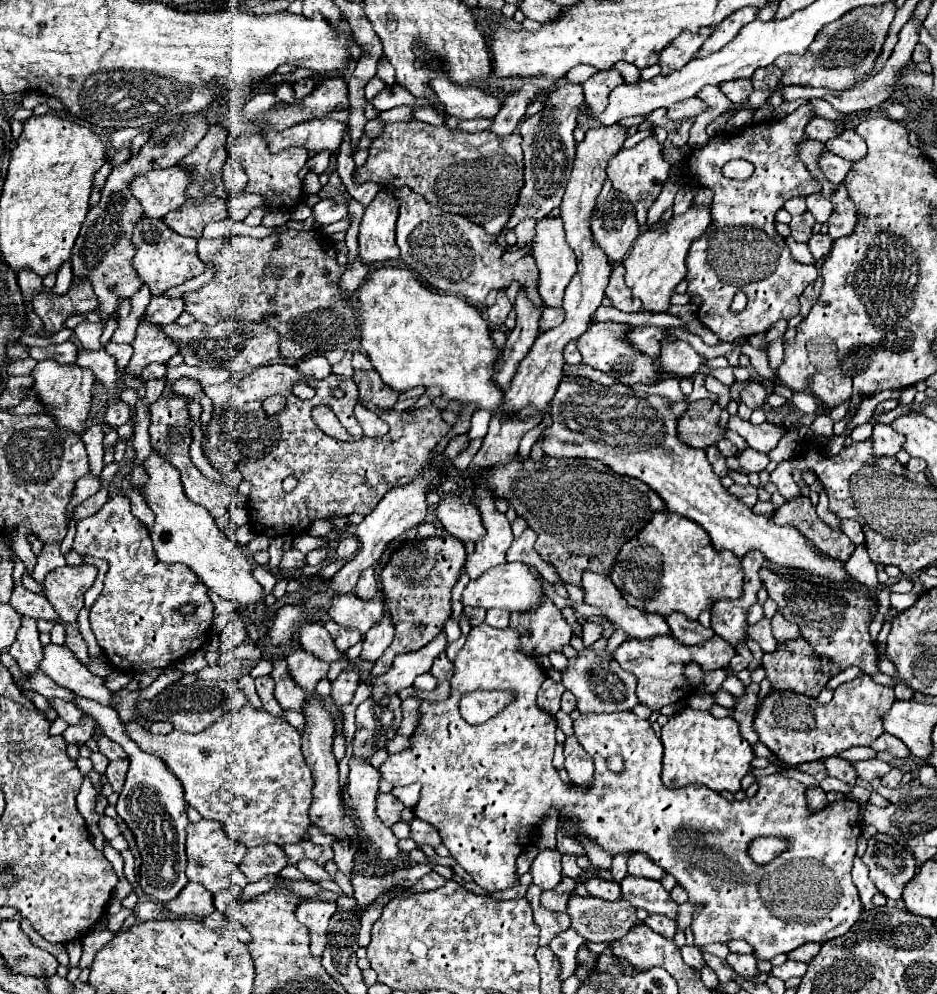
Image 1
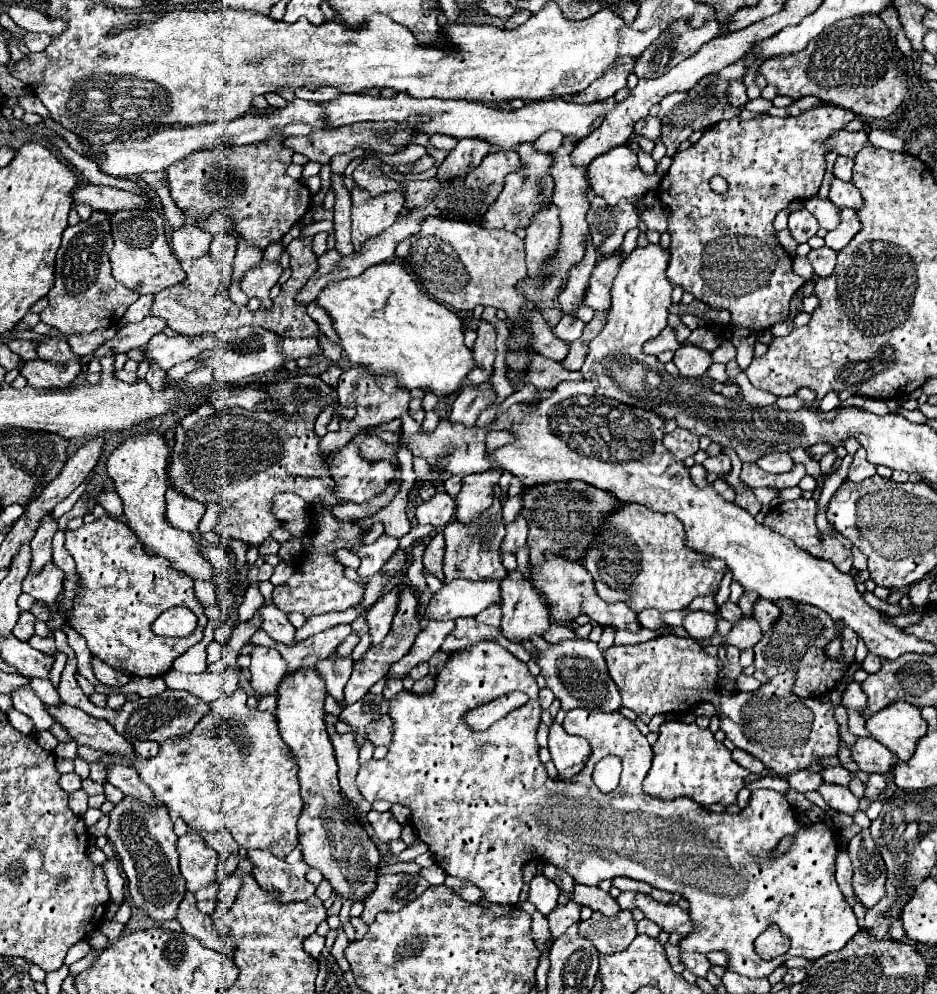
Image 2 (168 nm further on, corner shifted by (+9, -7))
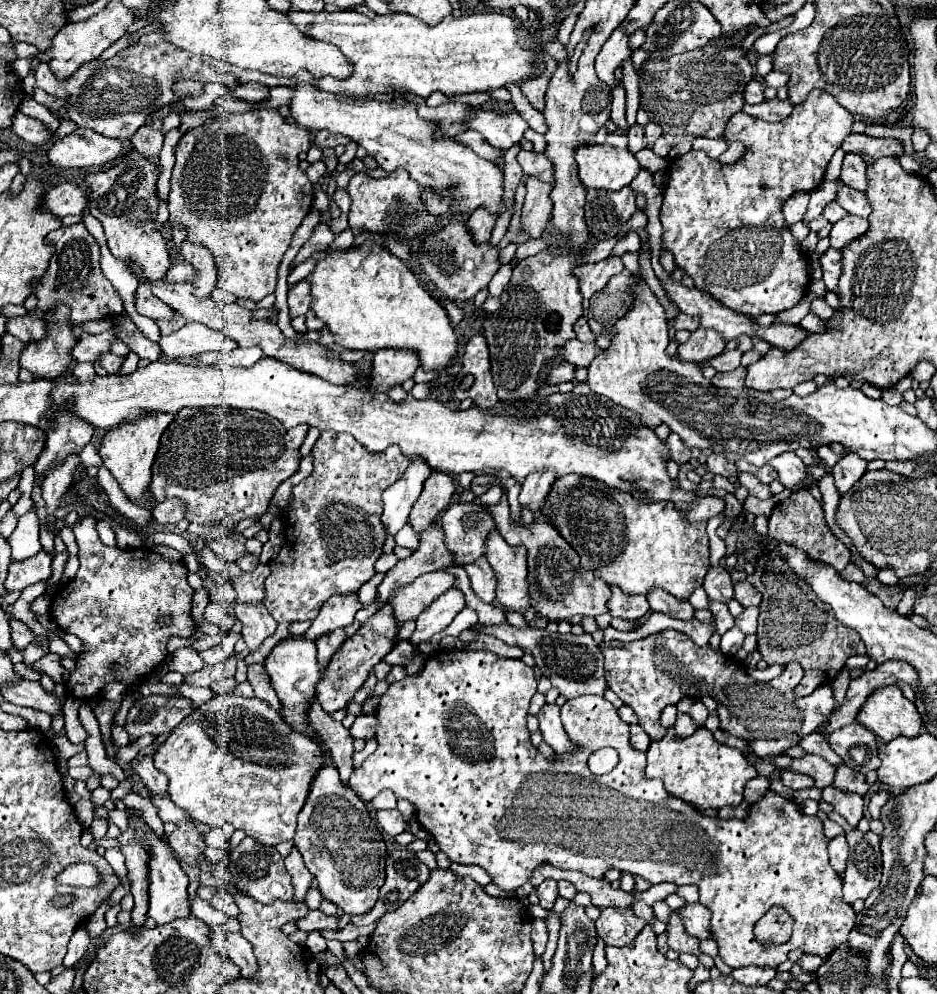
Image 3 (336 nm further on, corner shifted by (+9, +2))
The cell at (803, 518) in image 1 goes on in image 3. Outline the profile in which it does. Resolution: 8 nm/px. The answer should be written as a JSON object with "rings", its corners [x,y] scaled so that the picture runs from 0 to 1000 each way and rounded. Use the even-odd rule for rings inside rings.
{"rings":[[[851,494],[842,502],[827,508],[827,512],[821,520],[821,540],[831,546],[840,546],[844,550],[859,554],[863,562],[887,568],[893,574],[900,574],[906,566],[906,552],[893,540],[889,540],[889,536],[885,534],[885,530],[878,522],[876,506],[872,502],[868,502],[868,498],[863,494]]]}

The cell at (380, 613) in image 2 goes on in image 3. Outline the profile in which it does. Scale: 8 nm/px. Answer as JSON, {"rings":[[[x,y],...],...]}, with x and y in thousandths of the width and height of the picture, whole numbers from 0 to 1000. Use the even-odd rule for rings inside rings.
{"rings":[[[464,522],[454,536],[449,536],[449,548],[445,550],[445,554],[441,554],[441,558],[436,558],[434,562],[426,564],[409,582],[409,587],[402,593],[404,605],[413,607],[415,599],[430,589],[436,589],[441,582],[460,576],[460,574],[475,574],[477,570],[486,568],[483,566],[483,558],[475,548],[473,542],[473,534],[471,534],[471,524]]]}

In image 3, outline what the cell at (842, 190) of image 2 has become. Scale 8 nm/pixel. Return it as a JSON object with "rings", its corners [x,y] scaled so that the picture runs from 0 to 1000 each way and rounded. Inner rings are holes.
{"rings":[[[898,184],[898,196],[893,196],[893,204],[908,216],[915,216],[915,218],[927,218],[927,214],[932,212],[923,194],[919,192],[910,192],[908,188],[902,188]]]}

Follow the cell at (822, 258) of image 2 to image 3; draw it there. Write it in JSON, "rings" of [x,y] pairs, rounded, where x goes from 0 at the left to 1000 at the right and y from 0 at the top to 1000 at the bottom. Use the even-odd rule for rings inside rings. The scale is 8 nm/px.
{"rings":[[[885,251],[878,259],[876,259],[876,271],[878,271],[878,283],[883,287],[885,293],[893,295],[893,285],[895,285],[895,279],[898,279],[898,253],[889,253]]]}

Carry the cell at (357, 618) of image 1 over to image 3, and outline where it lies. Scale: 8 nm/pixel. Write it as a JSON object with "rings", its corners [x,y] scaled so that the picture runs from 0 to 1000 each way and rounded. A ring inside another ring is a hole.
{"rings":[[[343,434],[340,442],[334,448],[334,476],[311,492],[308,514],[302,514],[304,522],[304,546],[296,560],[287,564],[289,578],[283,582],[283,611],[296,627],[315,627],[315,625],[334,625],[343,609],[355,597],[383,595],[392,582],[400,578],[400,564],[407,560],[413,534],[407,526],[407,498],[409,494],[428,482],[432,470],[436,468],[434,460],[415,450],[402,458],[390,454],[375,438],[360,438],[358,434]],[[355,440],[368,440],[358,446]]]}

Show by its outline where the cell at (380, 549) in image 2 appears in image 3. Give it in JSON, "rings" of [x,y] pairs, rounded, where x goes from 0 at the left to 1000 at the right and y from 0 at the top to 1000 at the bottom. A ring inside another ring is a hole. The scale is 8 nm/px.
{"rings":[[[441,460],[430,480],[424,486],[419,486],[413,494],[409,494],[409,506],[411,506],[409,526],[415,538],[422,538],[434,526],[436,514],[441,506],[447,502],[451,486],[458,480],[458,476],[460,470],[451,462]]]}

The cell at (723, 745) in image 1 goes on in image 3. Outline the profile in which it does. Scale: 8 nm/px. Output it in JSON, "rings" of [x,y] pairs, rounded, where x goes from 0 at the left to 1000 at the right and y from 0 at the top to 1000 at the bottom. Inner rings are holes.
{"rings":[[[752,731],[744,733],[737,741],[723,741],[718,733],[705,745],[697,745],[691,754],[691,782],[705,784],[714,800],[729,804],[744,816],[787,812],[793,806],[793,792],[799,784],[808,782],[806,772],[784,752],[776,752],[761,743]]]}

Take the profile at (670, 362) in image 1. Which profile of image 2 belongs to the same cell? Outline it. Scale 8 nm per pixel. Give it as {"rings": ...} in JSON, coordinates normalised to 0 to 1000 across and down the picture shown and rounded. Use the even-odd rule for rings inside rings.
{"rings":[[[727,348],[723,354],[720,354],[720,360],[718,360],[720,368],[725,370],[727,378],[731,380],[746,380],[755,374],[755,370],[759,368],[759,356],[744,350],[744,348]]]}

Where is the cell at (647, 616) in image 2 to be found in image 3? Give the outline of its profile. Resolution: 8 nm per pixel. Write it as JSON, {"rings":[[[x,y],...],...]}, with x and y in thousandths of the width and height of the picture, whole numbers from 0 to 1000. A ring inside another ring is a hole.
{"rings":[[[650,589],[650,593],[652,593],[652,603],[648,605],[648,613],[652,621],[676,625],[693,615],[688,599],[669,599],[658,589]]]}

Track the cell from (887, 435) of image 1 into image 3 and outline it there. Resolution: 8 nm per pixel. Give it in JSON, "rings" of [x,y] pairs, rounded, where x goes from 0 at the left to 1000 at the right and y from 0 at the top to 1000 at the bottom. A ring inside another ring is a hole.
{"rings":[[[900,458],[898,464],[889,470],[889,484],[895,498],[904,496],[923,476],[923,462],[915,462],[915,458]]]}

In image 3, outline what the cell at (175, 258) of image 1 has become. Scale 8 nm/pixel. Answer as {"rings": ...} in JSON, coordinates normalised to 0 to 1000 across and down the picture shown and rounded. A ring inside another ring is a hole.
{"rings":[[[146,150],[136,152],[118,170],[95,174],[89,180],[95,192],[93,212],[110,226],[118,255],[125,261],[150,265],[150,269],[155,271],[155,279],[159,281],[174,281],[178,271],[182,269],[178,242],[170,232],[163,232],[170,206],[168,180],[170,180],[168,166],[155,160]]]}

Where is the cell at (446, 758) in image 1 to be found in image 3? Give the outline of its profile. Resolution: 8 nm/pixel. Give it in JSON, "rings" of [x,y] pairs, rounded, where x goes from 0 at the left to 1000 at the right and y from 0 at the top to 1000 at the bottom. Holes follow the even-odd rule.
{"rings":[[[492,653],[492,655],[469,655],[462,661],[456,663],[454,671],[445,677],[445,679],[434,679],[432,683],[419,687],[413,697],[407,701],[404,705],[404,713],[402,713],[402,754],[400,758],[383,772],[377,776],[375,784],[372,784],[372,792],[387,804],[387,806],[396,806],[407,792],[417,794],[422,798],[422,802],[428,804],[436,804],[443,814],[445,814],[445,822],[447,828],[464,842],[464,846],[469,848],[471,856],[481,862],[486,868],[494,868],[494,870],[511,870],[515,872],[526,888],[539,896],[550,896],[552,892],[560,890],[569,878],[571,872],[586,868],[590,872],[597,874],[612,874],[612,876],[620,876],[629,882],[641,884],[650,874],[658,874],[658,876],[669,876],[673,880],[682,880],[686,884],[691,884],[693,888],[708,888],[708,886],[716,886],[720,890],[744,890],[746,892],[746,900],[748,900],[748,908],[761,919],[759,921],[759,939],[761,945],[767,951],[767,961],[772,963],[772,967],[787,975],[787,973],[795,973],[795,971],[812,971],[812,973],[829,973],[836,967],[840,967],[840,959],[848,953],[855,953],[859,959],[868,959],[868,961],[876,961],[878,965],[883,961],[887,961],[895,951],[902,949],[906,937],[910,935],[912,929],[912,916],[906,908],[900,906],[898,900],[898,884],[895,880],[889,876],[889,872],[885,870],[885,862],[883,862],[883,848],[885,844],[878,840],[878,828],[874,822],[861,822],[855,818],[853,812],[848,812],[846,806],[836,804],[834,800],[829,800],[827,796],[819,796],[819,800],[814,804],[810,804],[806,810],[801,810],[801,816],[797,820],[797,824],[789,826],[789,824],[765,824],[765,822],[752,822],[750,818],[746,818],[742,812],[737,812],[735,808],[716,802],[710,798],[708,788],[703,786],[691,786],[688,782],[688,758],[678,756],[671,749],[671,729],[663,725],[663,721],[658,719],[658,713],[646,705],[644,701],[637,699],[624,699],[624,701],[616,701],[616,703],[607,703],[601,709],[601,731],[607,739],[609,747],[618,747],[618,758],[614,758],[612,762],[612,776],[601,776],[599,772],[594,772],[597,764],[594,762],[580,762],[565,745],[565,735],[560,731],[560,719],[565,715],[565,705],[569,701],[569,697],[573,695],[573,683],[569,679],[569,673],[562,671],[558,665],[554,663],[535,663],[528,661],[522,655],[505,655],[505,653]],[[641,752],[654,752],[661,758],[661,770],[648,778],[641,780],[639,784],[635,784],[631,780],[631,776],[626,774],[626,762],[631,760],[631,756],[641,754]],[[825,910],[836,910],[842,921],[848,925],[848,933],[846,933],[846,941],[840,949],[834,951],[825,951],[819,953],[814,949],[810,949],[804,943],[804,931],[825,912]]]}

